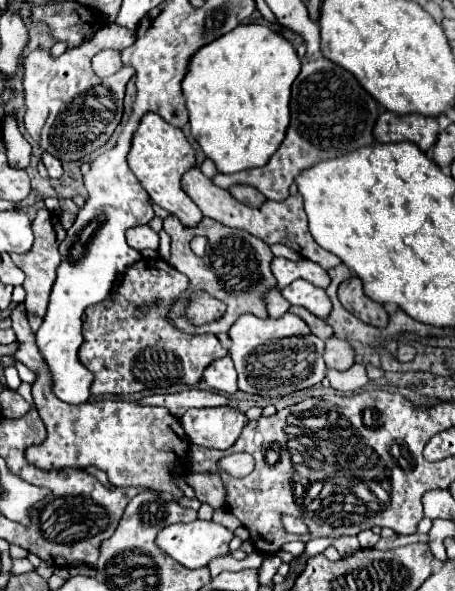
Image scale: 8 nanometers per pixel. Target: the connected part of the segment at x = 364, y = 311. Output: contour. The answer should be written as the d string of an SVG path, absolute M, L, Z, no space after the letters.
M351 277L339 285L339 301L347 311L351 311L361 321L375 327L387 325L389 315L385 307L363 293L363 283L359 277Z

